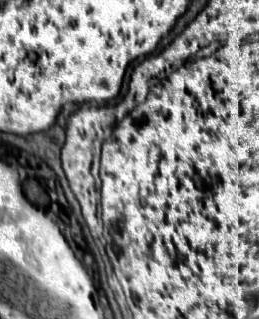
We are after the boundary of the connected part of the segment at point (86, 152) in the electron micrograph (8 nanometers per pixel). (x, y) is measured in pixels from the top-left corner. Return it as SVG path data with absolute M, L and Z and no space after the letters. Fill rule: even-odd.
M80 108L78 112L74 112L68 118L68 130L66 130L66 144L62 148L62 168L66 172L66 178L70 182L72 192L76 194L80 206L82 206L82 214L84 220L90 226L90 232L94 238L102 238L102 230L100 230L100 218L96 212L96 198L98 198L98 186L94 176L90 174L92 170L92 162L94 162L94 140L96 140L96 130L94 124L88 124L88 108Z

